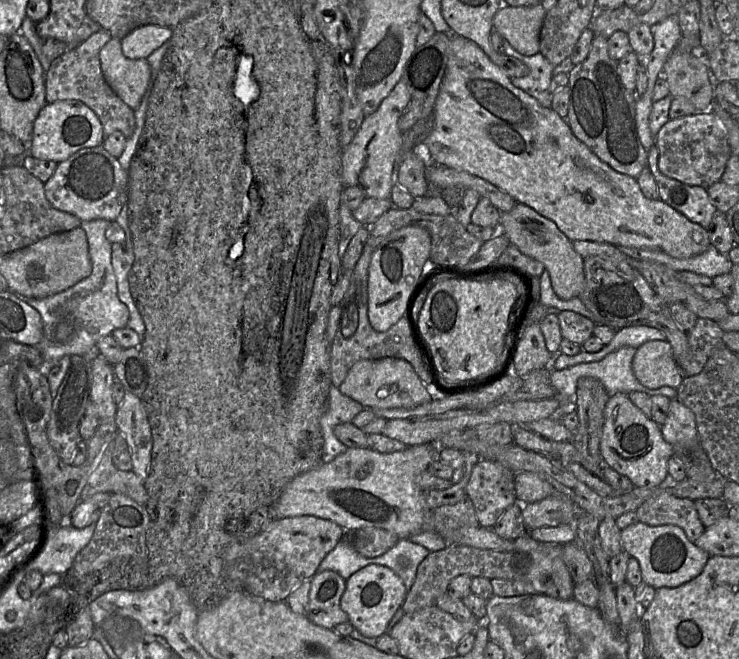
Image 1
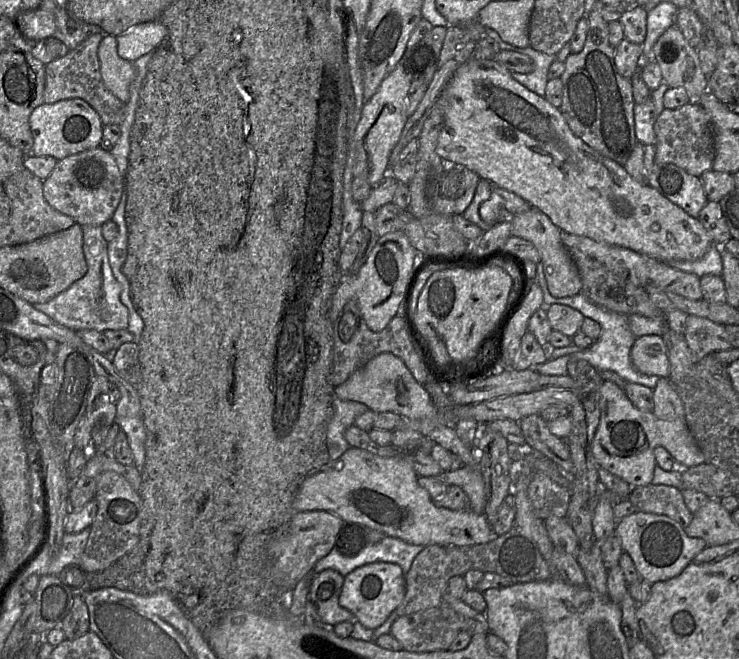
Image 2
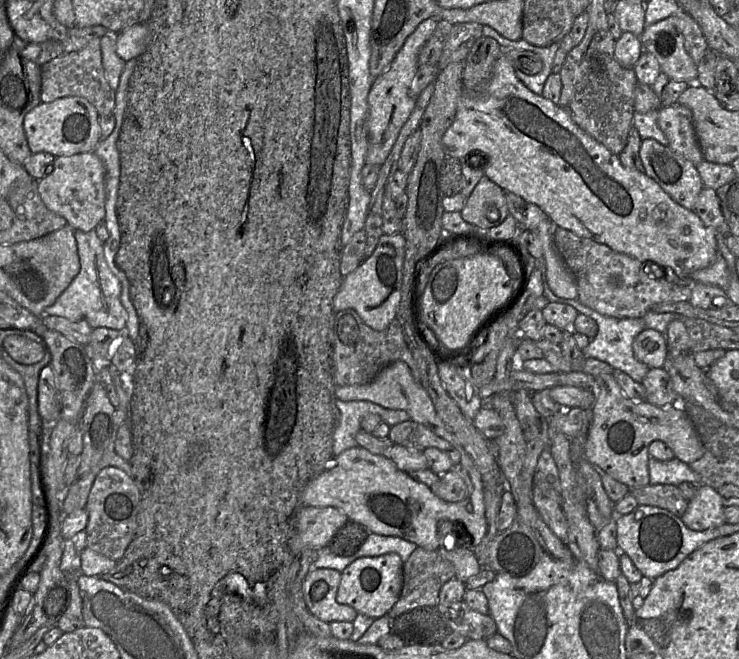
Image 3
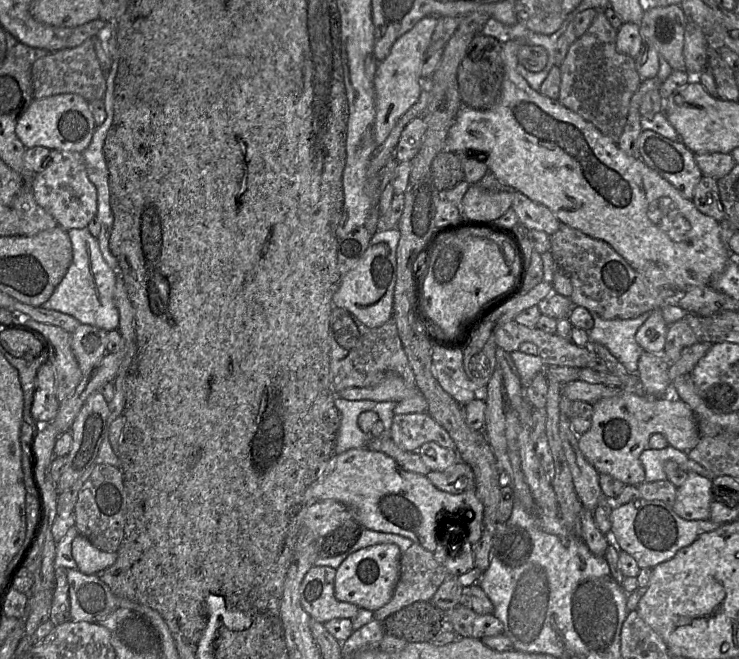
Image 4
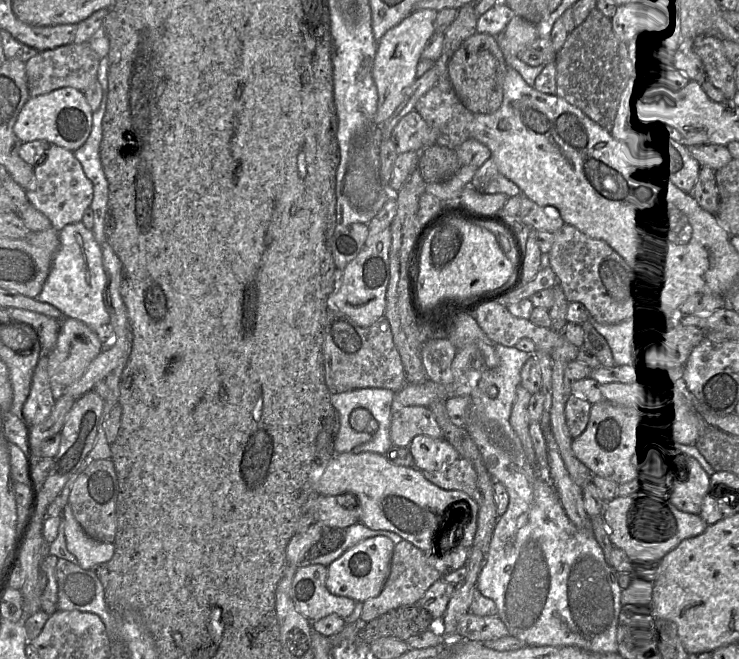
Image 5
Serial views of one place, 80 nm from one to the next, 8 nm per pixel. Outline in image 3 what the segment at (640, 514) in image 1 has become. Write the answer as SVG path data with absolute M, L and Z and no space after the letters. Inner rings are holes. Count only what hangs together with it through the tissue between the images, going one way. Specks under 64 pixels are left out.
M649 484L631 489L631 494L637 500L638 505L663 508L680 518L688 507L688 500L684 498L676 485Z

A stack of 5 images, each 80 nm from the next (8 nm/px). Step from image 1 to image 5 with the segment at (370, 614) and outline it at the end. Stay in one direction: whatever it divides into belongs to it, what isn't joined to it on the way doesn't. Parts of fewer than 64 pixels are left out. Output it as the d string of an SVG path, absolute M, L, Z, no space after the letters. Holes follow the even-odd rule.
M379 535L367 538L347 549L328 566L328 590L334 595L348 597L361 603L378 596L389 577L394 547L395 544L390 538Z

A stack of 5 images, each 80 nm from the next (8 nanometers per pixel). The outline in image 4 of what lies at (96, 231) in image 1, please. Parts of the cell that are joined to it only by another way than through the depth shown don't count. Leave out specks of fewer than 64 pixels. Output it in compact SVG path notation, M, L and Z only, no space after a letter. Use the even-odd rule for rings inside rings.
M87 228L68 230L73 257L61 282L43 307L73 316L82 324L95 326L106 331L117 330L119 311L114 302L117 272L104 259L97 237Z

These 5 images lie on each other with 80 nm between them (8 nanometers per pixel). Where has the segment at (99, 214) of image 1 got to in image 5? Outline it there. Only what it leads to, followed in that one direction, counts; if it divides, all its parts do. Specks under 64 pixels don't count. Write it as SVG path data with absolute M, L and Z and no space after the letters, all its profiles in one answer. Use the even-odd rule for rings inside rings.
M51 144L45 158L34 166L34 182L31 189L26 190L26 196L29 203L50 220L51 227L60 231L67 224L82 221L84 211L90 207L93 199L93 184L85 175L73 151Z

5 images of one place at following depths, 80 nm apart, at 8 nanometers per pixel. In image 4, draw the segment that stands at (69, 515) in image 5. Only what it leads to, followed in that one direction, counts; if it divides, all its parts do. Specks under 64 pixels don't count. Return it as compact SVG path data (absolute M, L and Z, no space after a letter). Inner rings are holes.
M82 535L74 538L71 550L77 569L84 574L96 575L112 566L117 560L117 553L99 550Z

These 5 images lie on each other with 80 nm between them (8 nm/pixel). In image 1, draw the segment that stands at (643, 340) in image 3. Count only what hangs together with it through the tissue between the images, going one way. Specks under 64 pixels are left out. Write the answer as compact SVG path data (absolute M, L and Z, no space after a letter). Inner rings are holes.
M649 340L637 346L631 368L639 383L652 390L662 387L677 390L683 380L671 346L664 340Z

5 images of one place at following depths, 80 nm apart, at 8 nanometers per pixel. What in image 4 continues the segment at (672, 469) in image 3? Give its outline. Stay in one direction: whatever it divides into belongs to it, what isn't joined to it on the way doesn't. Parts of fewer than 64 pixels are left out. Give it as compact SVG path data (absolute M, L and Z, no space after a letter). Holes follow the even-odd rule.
M668 446L661 450L646 449L640 455L640 461L645 470L645 482L651 483L667 480L664 470L666 461L674 461L685 472L695 472L701 476L708 477L708 471L697 462L691 460L688 454Z

